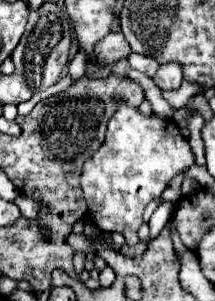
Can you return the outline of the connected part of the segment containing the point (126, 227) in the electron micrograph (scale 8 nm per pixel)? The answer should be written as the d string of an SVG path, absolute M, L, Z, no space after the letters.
M119 104L119 110L109 120L105 142L101 144L101 148L93 156L89 156L85 160L83 170L81 170L81 188L85 194L87 206L89 206L89 214L93 214L97 228L101 228L103 232L121 232L125 236L127 244L135 246L139 242L137 230L143 224L145 206L151 200L159 198L161 192L171 182L171 178L177 172L187 170L193 162L195 162L195 156L191 152L191 146L181 136L175 122L153 116L153 114L143 116L137 108L127 108L127 104Z

